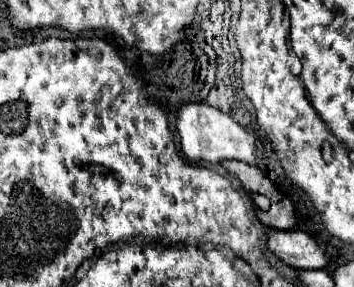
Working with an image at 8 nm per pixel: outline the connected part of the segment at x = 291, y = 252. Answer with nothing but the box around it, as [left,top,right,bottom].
[269,231,329,269]

